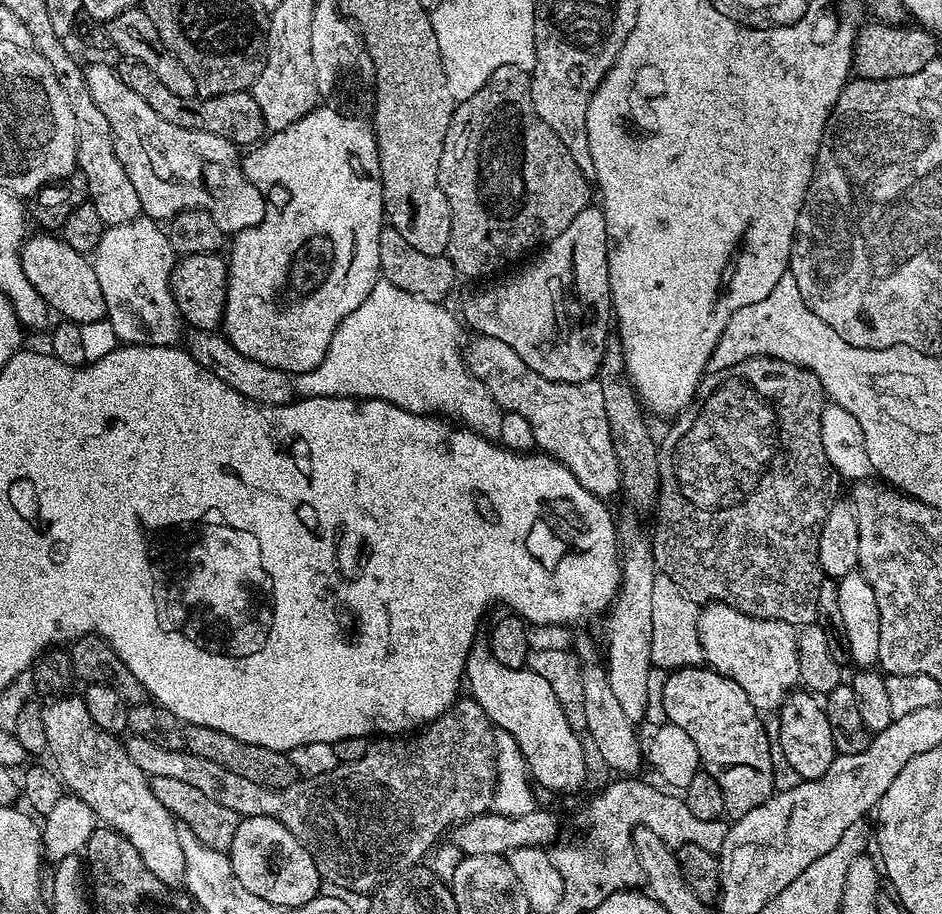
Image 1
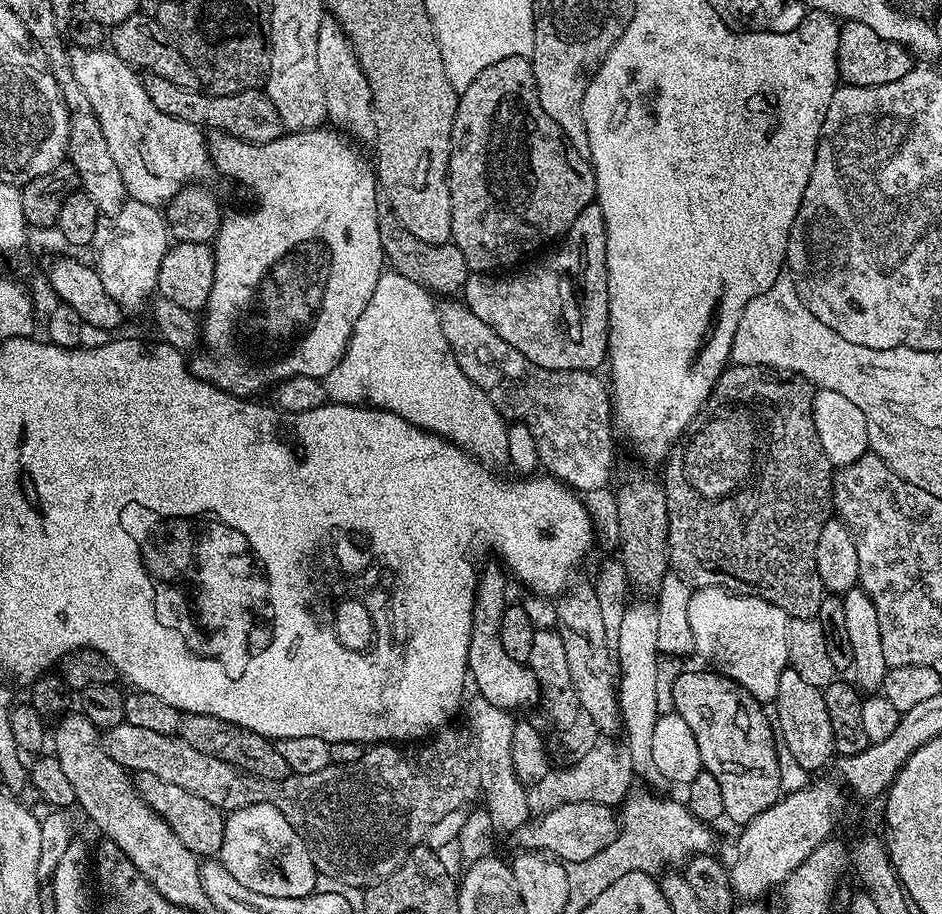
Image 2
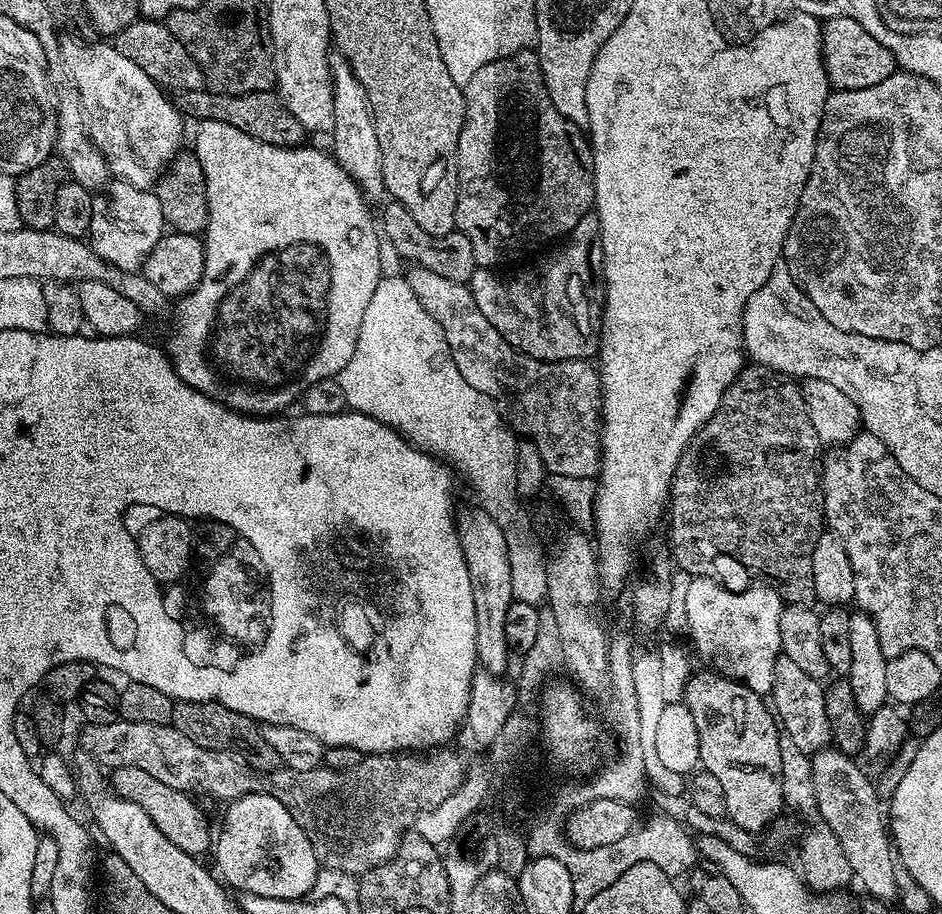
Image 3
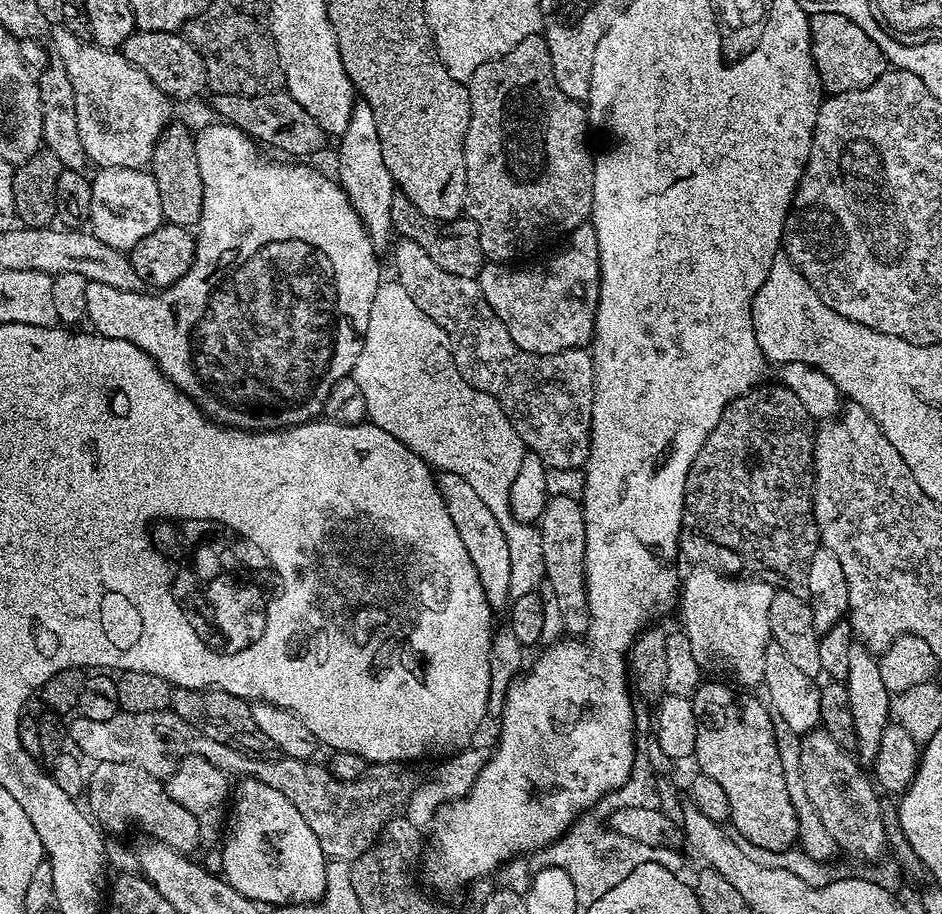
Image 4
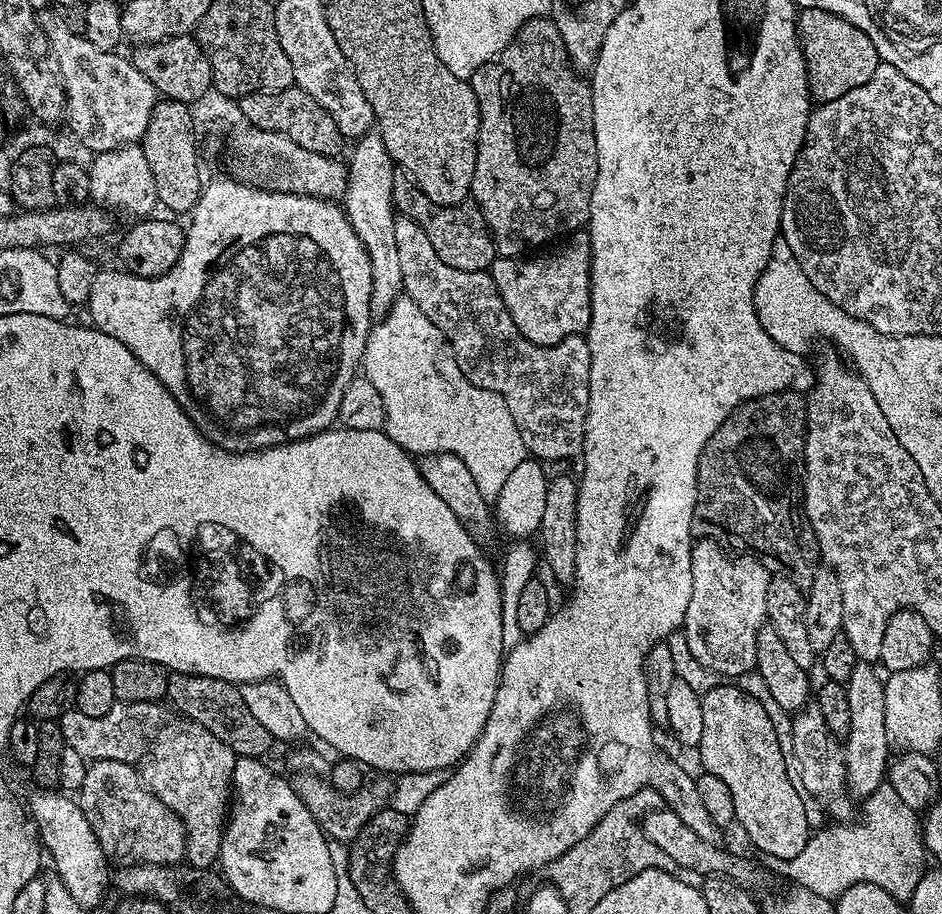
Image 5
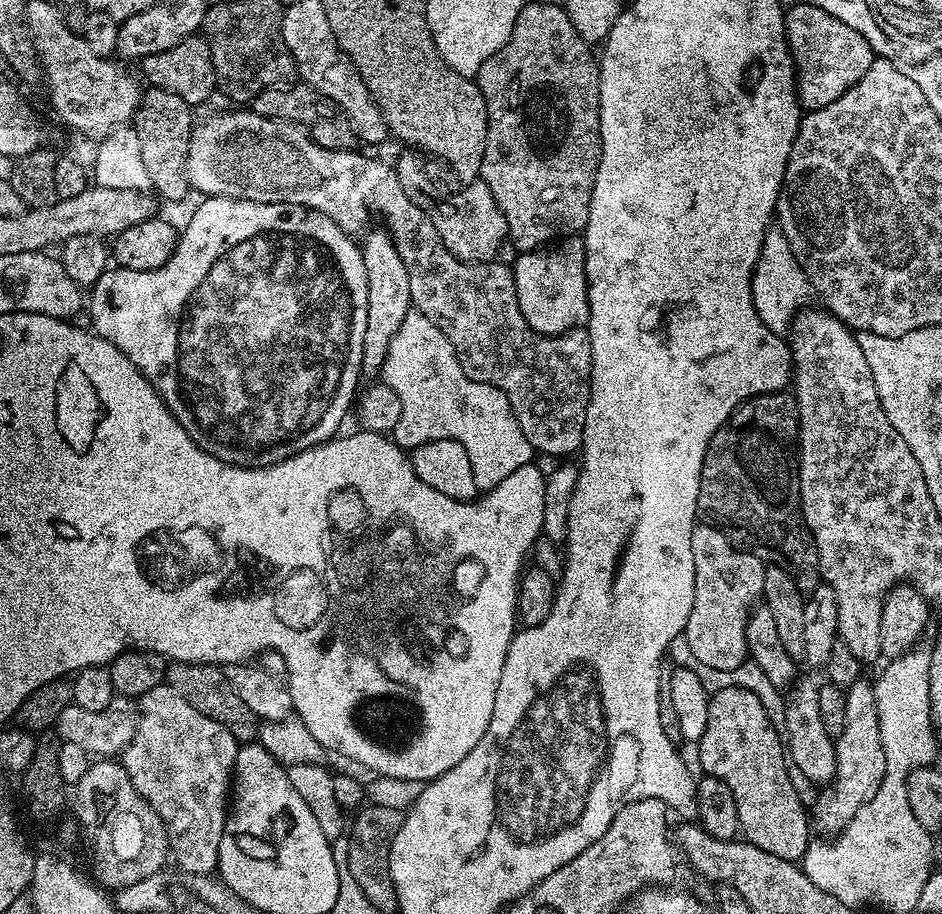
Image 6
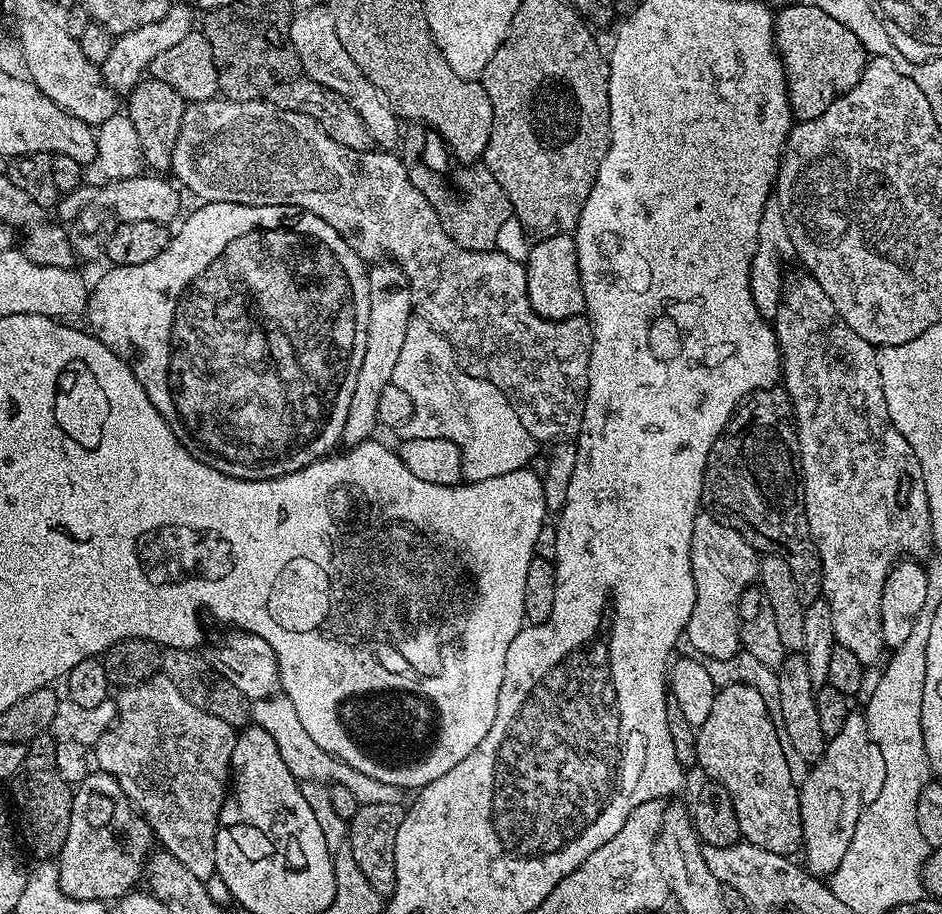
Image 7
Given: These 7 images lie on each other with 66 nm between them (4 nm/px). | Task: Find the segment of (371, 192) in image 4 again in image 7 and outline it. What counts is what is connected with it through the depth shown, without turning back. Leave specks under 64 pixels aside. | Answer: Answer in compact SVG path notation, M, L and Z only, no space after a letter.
M376 262L368 268L368 285L370 286L370 319L366 321L366 351L362 354L362 367L358 369L358 379L354 382L354 394L350 398L350 410L346 410L346 426L340 435L345 445L360 444L373 439L375 428L380 424L378 402L382 390L392 383L394 365L402 351L402 342L406 342L406 330L414 319L412 291L408 279L395 262Z

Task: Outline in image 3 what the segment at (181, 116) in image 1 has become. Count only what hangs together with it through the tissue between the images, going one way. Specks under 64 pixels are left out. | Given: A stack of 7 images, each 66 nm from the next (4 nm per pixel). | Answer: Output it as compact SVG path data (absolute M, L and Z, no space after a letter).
M199 88L193 92L179 93L175 97L174 104L185 117L193 116L193 121L226 122L226 126L238 126L238 130L250 134L250 138L258 138L267 144L295 148L305 143L306 130L302 126L302 122L298 122L298 118L294 118L294 114L290 114L290 110L286 110L279 95L272 92L251 92L241 96L231 96Z

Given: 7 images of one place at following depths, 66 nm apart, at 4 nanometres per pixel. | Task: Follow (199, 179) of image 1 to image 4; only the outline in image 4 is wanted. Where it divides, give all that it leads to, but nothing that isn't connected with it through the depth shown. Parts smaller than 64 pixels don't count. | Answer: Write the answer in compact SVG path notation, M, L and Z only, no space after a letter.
M53 27L50 32L50 44L56 47L58 62L66 70L70 78L70 86L74 86L74 102L78 114L78 138L82 138L82 146L86 150L89 161L100 168L126 166L127 168L147 169L152 162L154 146L164 129L170 123L168 117L169 97L165 96L146 74L142 74L130 62L126 62L123 51L111 48L99 48L96 44L85 42L67 27Z

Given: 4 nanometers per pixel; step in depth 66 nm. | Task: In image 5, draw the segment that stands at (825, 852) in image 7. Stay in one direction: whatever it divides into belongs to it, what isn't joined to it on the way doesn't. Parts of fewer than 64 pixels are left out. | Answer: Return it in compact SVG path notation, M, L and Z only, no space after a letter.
M857 662L846 683L846 699L850 702L850 734L843 737L842 743L848 791L856 798L867 798L873 792L881 791L890 768L890 741L886 734L886 694L884 680L876 670L871 664Z

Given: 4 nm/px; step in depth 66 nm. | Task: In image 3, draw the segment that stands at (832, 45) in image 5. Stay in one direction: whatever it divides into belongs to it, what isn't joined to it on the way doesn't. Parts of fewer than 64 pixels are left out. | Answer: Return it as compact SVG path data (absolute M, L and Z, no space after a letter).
M835 16L822 24L822 50L824 51L824 69L828 75L829 85L833 89L866 90L866 86L878 86L878 82L886 82L898 70L894 54L873 38L870 33L854 18Z

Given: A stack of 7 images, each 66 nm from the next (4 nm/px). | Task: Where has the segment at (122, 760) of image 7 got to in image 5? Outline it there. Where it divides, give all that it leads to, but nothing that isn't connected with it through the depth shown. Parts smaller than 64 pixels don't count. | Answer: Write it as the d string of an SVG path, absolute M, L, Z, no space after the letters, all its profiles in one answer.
M184 722L181 728L167 732L151 745L150 755L143 761L144 783L184 823L187 863L191 867L208 870L220 859L237 755L230 746L226 746L226 742L216 738L201 724Z

